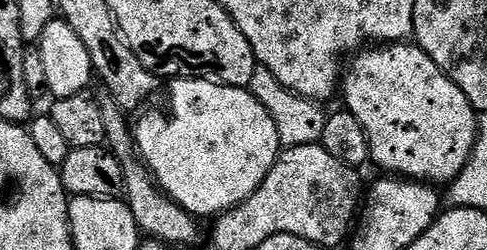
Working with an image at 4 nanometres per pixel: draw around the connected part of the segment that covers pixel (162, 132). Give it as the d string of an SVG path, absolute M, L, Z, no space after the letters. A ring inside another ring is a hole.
M173 80L170 81L169 87L171 87L171 109L168 110L167 116L163 112L144 111L142 113L144 116L136 123L134 121L133 139L139 158L147 165L151 175L155 177L156 185L163 189L163 193L169 199L175 200L177 206L181 206L188 214L196 218L204 218L203 216L214 218L219 213L227 212L231 208L236 208L241 202L245 202L254 194L257 186L261 186L261 182L265 182L269 170L281 156L277 126L273 126L273 118L269 114L269 110L265 110L265 106L261 106L261 102L257 102L257 98L246 88L226 88L224 84L214 84L208 80Z

